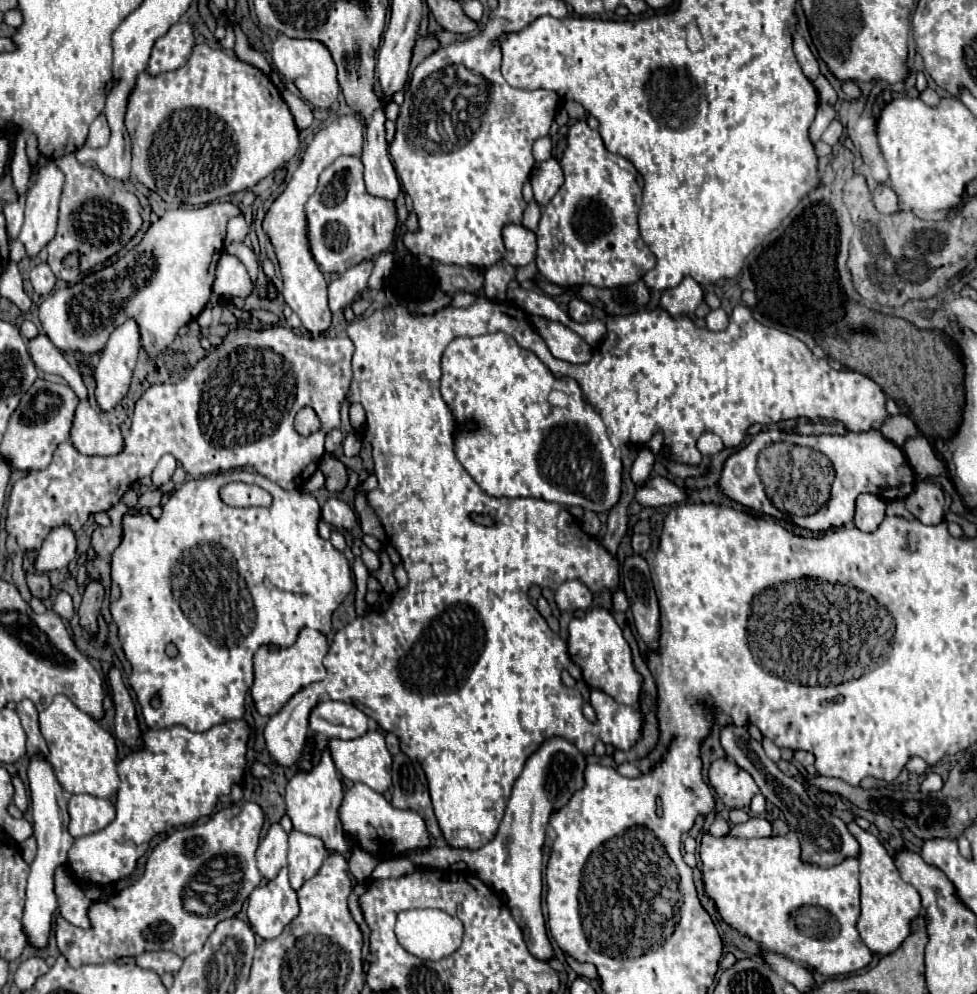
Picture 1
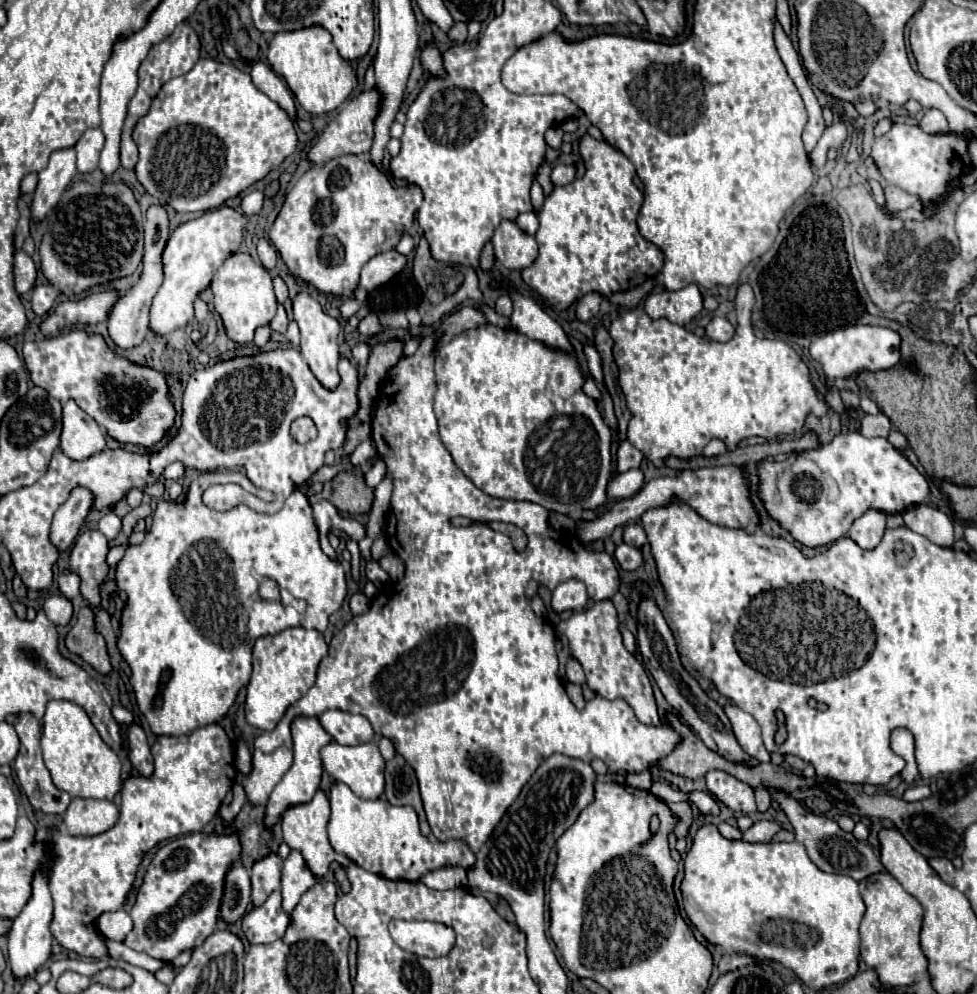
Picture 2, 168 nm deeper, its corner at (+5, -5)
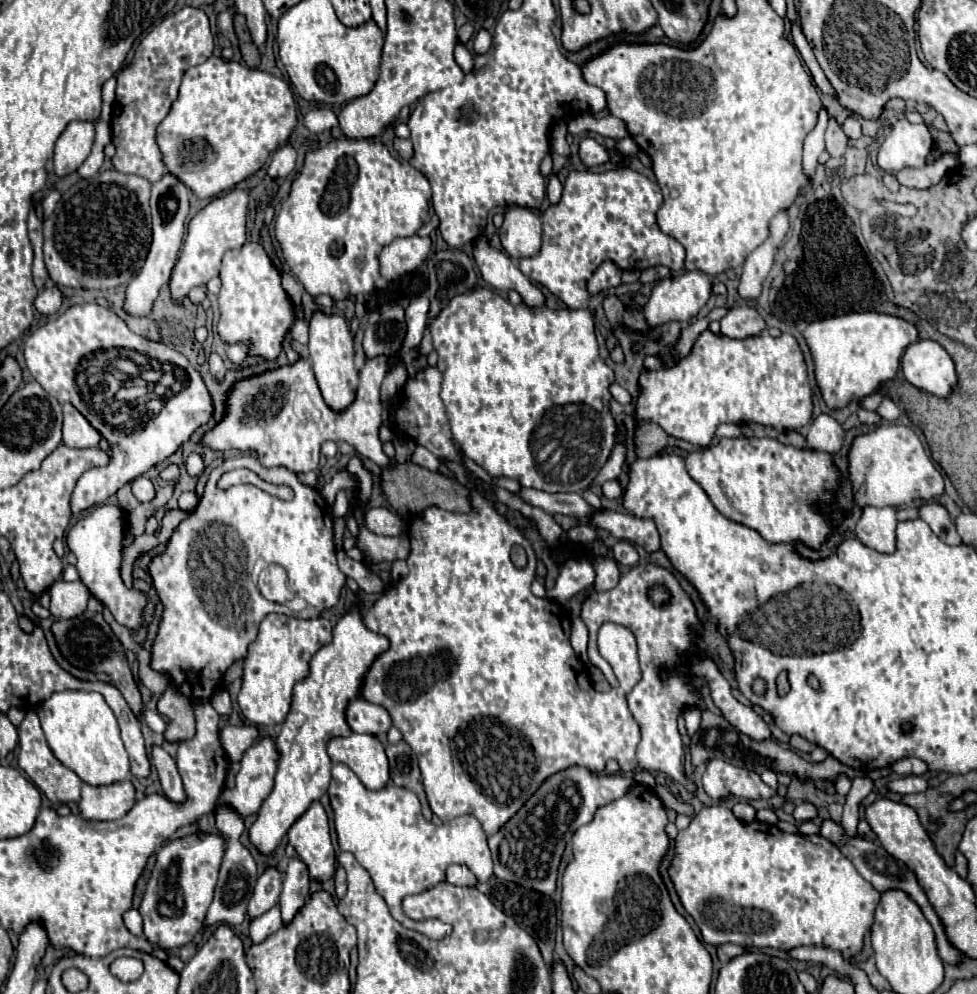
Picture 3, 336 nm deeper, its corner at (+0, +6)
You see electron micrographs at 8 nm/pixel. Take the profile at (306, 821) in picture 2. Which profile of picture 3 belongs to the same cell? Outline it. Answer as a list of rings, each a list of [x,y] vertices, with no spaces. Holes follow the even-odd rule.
[[[319,800],[295,820],[287,832],[297,856],[307,864],[311,880],[329,880],[335,874],[335,850],[329,834],[329,818]]]

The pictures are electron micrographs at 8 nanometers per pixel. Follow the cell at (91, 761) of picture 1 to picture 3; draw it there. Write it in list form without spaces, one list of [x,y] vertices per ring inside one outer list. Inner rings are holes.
[[[63,690],[45,700],[39,710],[41,726],[55,758],[89,786],[109,786],[129,780],[129,758],[119,736],[115,714],[99,692]]]

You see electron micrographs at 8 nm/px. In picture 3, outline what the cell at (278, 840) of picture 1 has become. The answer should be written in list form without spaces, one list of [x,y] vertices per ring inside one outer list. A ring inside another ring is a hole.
[[[269,866],[259,876],[253,896],[249,900],[249,908],[247,908],[251,918],[259,916],[261,912],[267,912],[269,908],[273,908],[273,904],[277,904],[281,894],[281,882],[283,882],[283,874],[275,866]]]

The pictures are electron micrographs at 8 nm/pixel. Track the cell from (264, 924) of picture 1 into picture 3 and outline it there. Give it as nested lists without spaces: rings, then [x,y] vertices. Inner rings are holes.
[[[279,904],[273,906],[271,910],[267,910],[265,914],[251,918],[251,922],[249,922],[249,934],[251,934],[253,944],[265,940],[273,932],[277,932],[281,926],[283,926],[283,920],[281,920],[281,908],[279,908]]]

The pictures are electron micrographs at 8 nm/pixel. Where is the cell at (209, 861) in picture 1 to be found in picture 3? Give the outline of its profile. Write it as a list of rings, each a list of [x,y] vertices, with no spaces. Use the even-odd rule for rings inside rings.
[[[189,834],[167,842],[157,852],[157,862],[139,906],[145,940],[163,950],[171,950],[181,948],[195,938],[213,900],[223,852],[225,838],[217,834]]]

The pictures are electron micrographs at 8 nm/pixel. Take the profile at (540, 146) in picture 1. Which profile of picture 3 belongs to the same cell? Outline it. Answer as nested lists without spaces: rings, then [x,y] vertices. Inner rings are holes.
[[[551,174],[551,176],[549,176],[549,184],[547,184],[547,198],[549,198],[553,204],[561,198],[561,190],[563,190],[563,186],[561,186],[559,178],[557,178],[555,174]]]

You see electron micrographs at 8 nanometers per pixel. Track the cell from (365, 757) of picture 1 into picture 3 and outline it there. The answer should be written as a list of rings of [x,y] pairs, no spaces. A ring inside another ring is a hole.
[[[351,734],[347,738],[333,738],[327,744],[327,752],[333,762],[349,766],[363,782],[363,786],[369,790],[379,790],[389,782],[389,764],[385,756],[385,748],[379,742],[379,738],[373,734]]]

